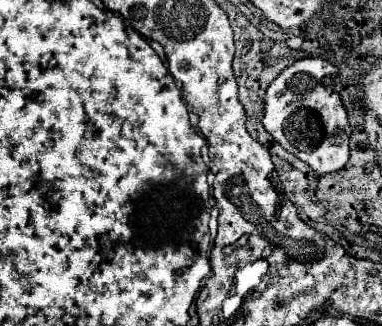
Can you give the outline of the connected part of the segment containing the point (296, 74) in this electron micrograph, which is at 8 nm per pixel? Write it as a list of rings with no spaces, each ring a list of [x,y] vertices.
[[[301,58],[295,60],[291,66],[287,66],[275,80],[273,84],[267,86],[265,100],[263,100],[263,126],[265,130],[273,136],[275,142],[279,142],[287,152],[303,160],[305,164],[311,166],[315,174],[329,174],[335,170],[341,170],[349,162],[349,120],[347,112],[341,102],[341,76],[339,70],[323,60],[323,58]]]

